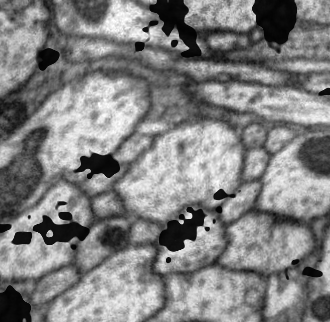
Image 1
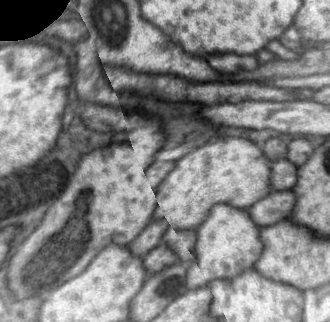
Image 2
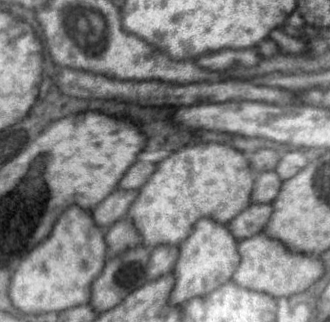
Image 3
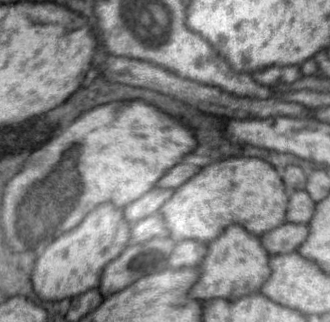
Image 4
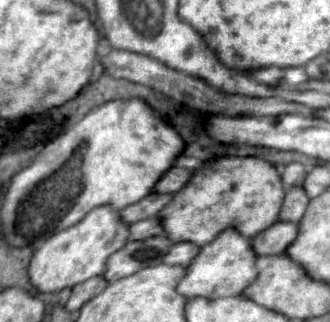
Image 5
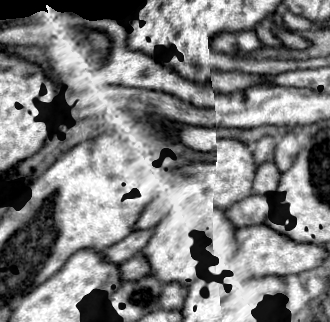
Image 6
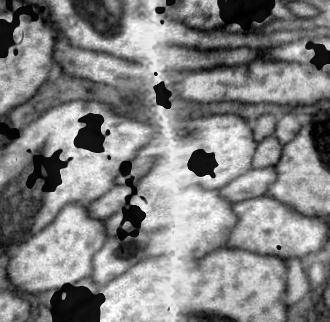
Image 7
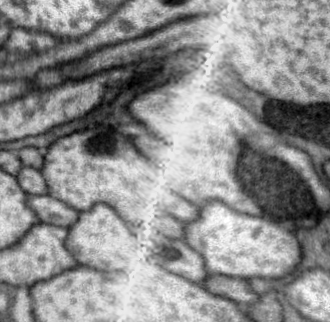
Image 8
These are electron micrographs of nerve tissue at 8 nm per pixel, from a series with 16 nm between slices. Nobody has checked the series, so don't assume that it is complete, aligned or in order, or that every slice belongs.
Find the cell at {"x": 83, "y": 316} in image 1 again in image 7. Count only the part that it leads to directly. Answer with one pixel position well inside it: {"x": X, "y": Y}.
{"x": 129, "y": 316}

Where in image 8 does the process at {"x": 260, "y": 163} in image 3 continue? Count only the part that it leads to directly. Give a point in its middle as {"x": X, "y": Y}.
{"x": 31, "y": 158}

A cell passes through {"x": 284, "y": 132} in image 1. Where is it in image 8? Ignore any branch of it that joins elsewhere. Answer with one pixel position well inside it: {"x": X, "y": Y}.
{"x": 8, "y": 162}

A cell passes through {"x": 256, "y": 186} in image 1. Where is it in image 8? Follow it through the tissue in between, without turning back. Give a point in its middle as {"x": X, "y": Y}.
{"x": 49, "y": 211}

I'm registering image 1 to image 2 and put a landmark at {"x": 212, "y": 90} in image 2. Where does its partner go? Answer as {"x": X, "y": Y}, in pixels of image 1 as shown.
{"x": 202, "y": 66}

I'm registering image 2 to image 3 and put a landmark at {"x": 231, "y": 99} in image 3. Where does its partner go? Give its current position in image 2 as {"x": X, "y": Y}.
{"x": 243, "y": 99}

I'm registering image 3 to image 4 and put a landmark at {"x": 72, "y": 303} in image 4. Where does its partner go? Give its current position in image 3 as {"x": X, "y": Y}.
{"x": 59, "y": 317}

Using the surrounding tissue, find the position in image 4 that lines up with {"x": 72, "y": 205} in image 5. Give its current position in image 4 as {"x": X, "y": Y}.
{"x": 70, "y": 206}

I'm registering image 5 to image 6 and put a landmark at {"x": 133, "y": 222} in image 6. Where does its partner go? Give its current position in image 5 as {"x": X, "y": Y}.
{"x": 150, "y": 185}

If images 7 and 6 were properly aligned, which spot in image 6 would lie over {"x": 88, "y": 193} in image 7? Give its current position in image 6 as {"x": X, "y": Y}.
{"x": 102, "y": 240}

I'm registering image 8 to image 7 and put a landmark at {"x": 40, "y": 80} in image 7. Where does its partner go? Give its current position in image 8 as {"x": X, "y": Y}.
{"x": 235, "y": 65}

